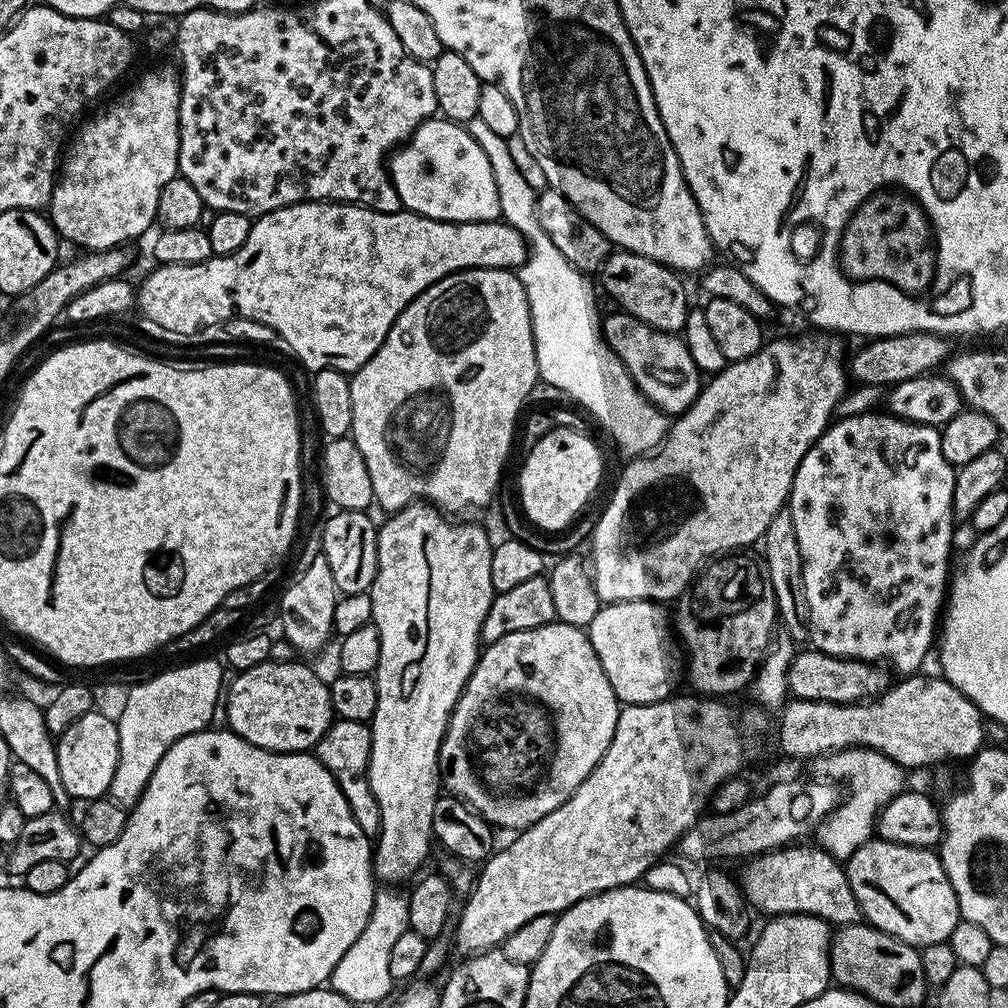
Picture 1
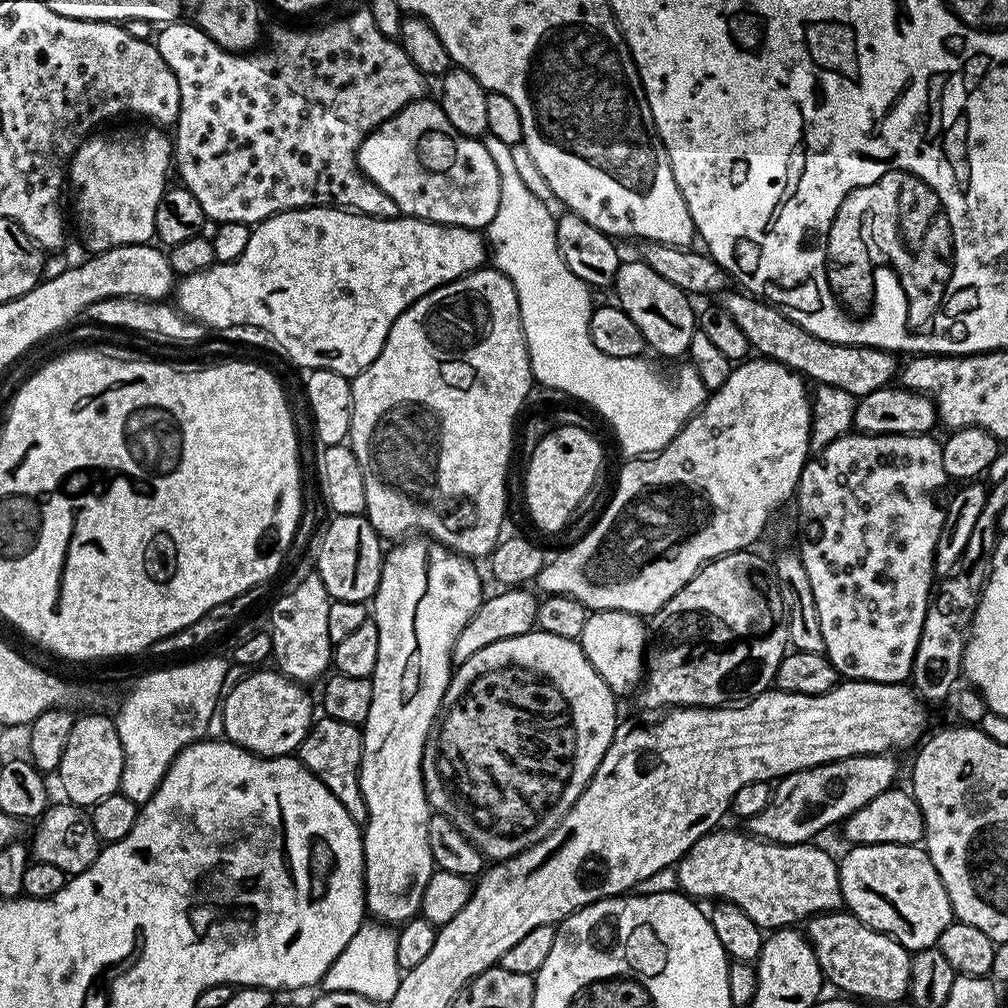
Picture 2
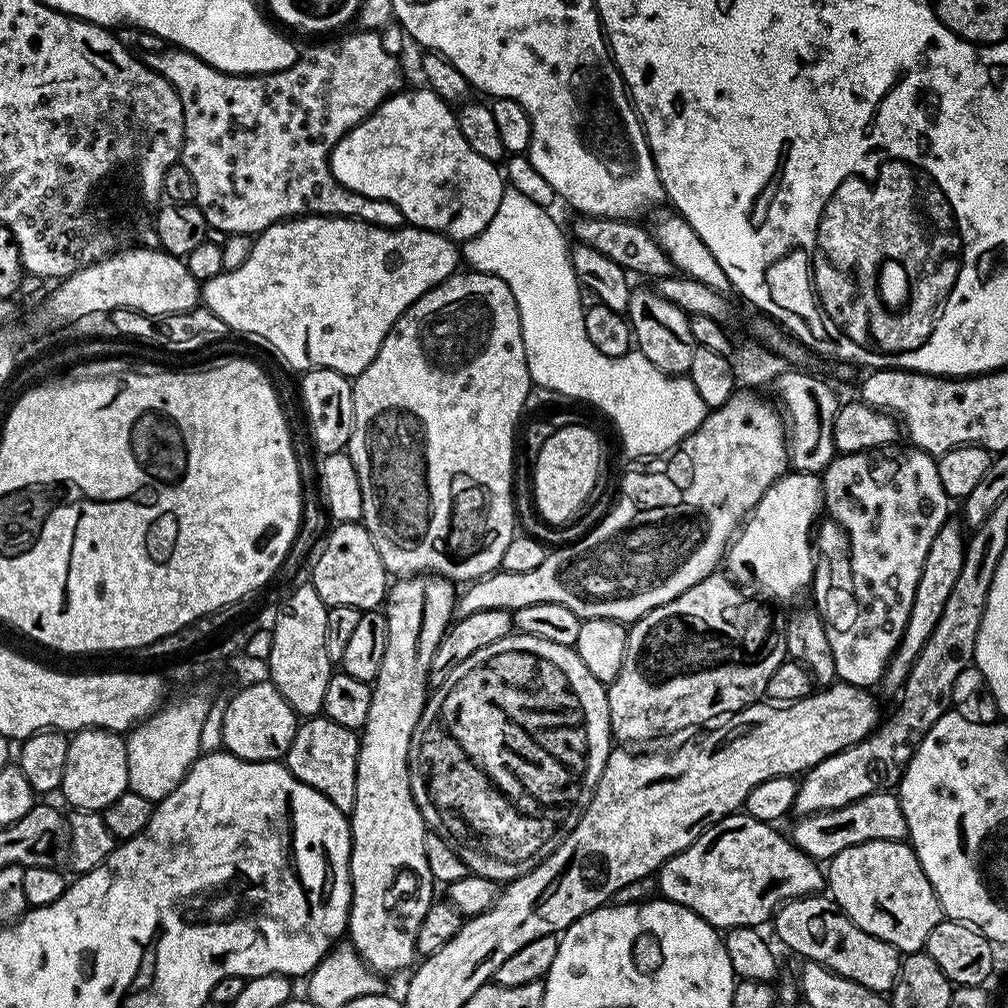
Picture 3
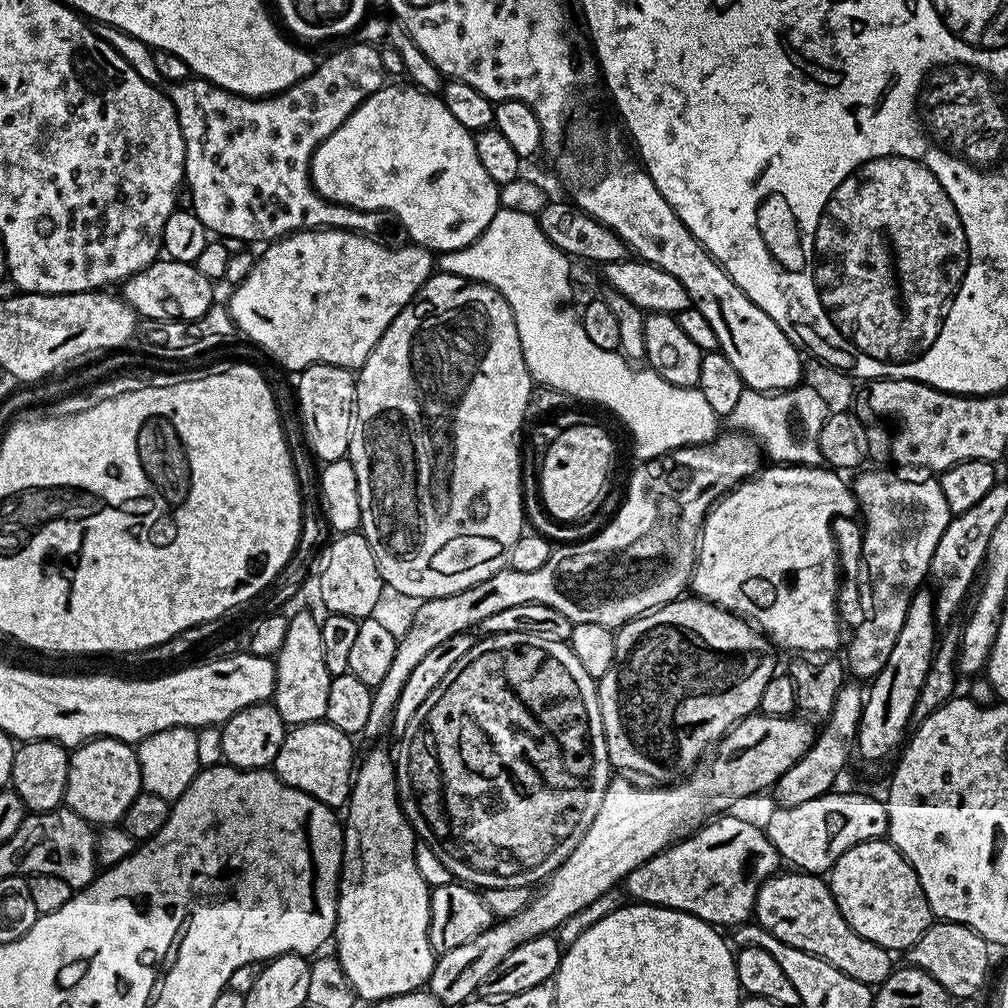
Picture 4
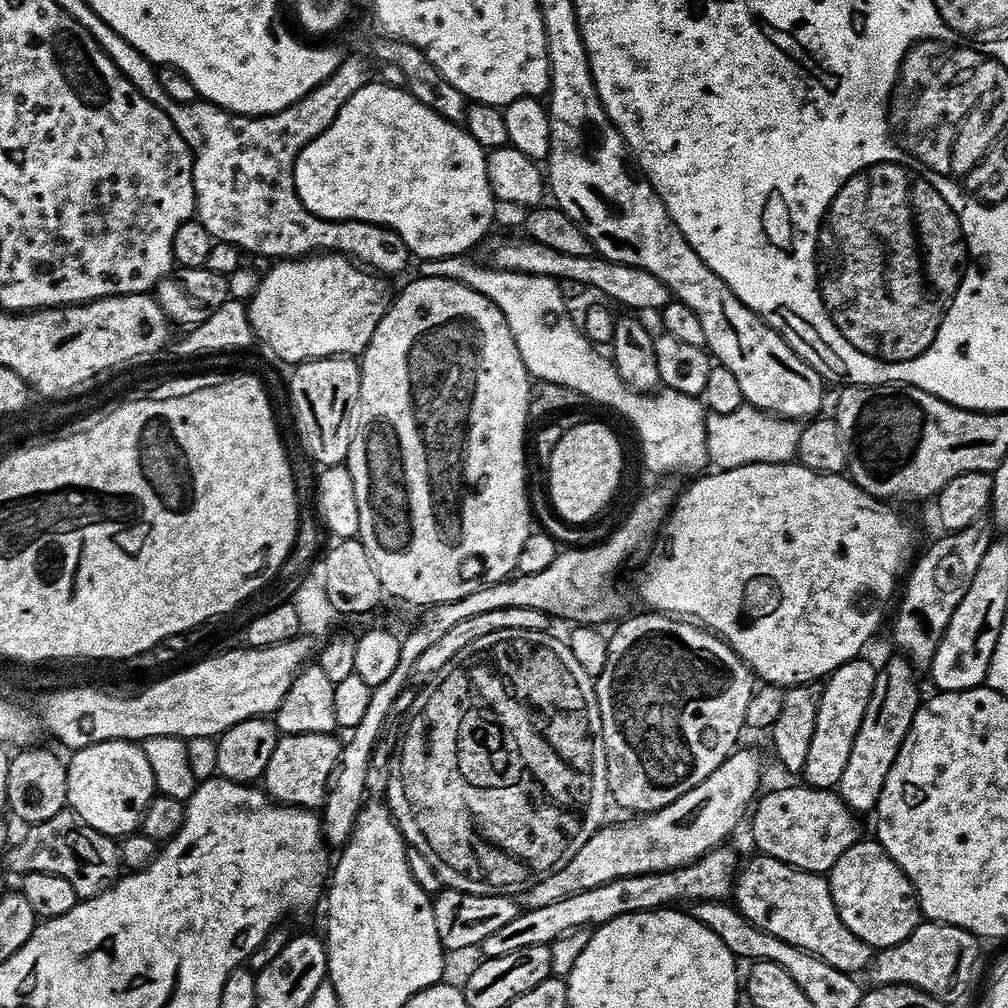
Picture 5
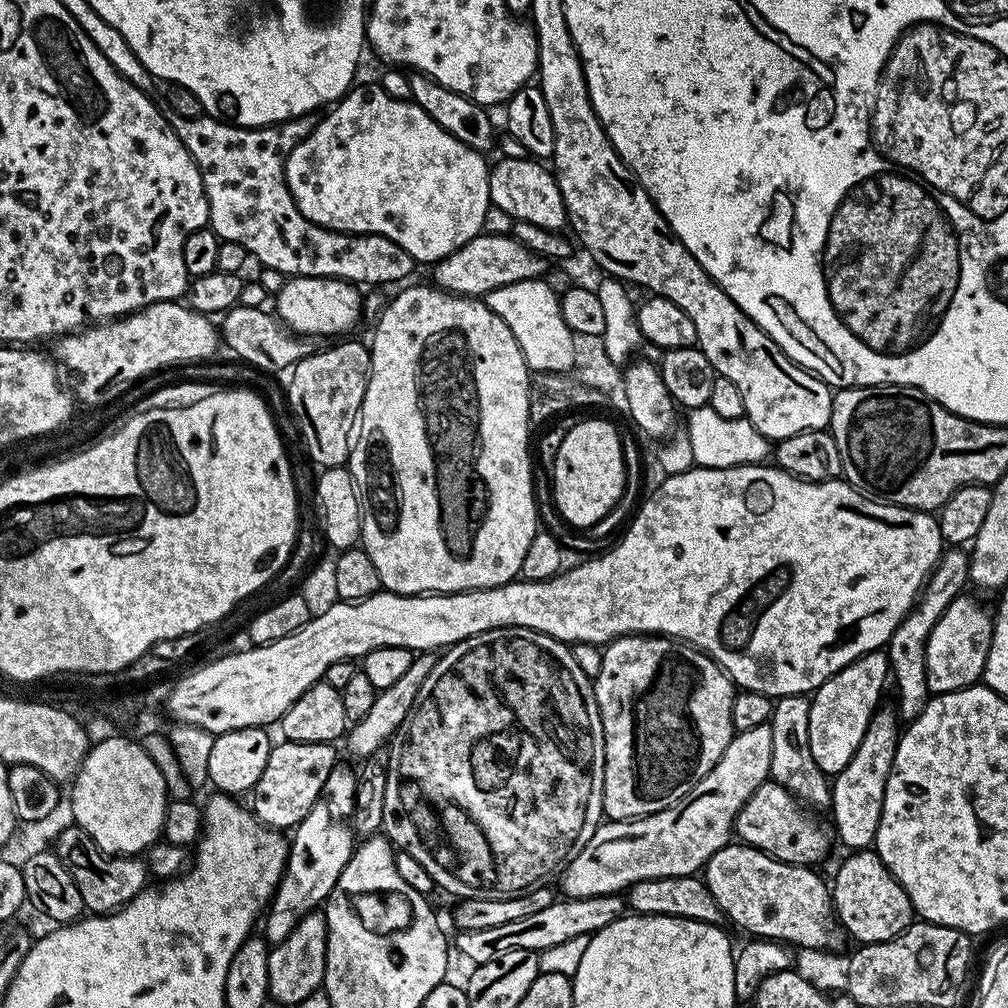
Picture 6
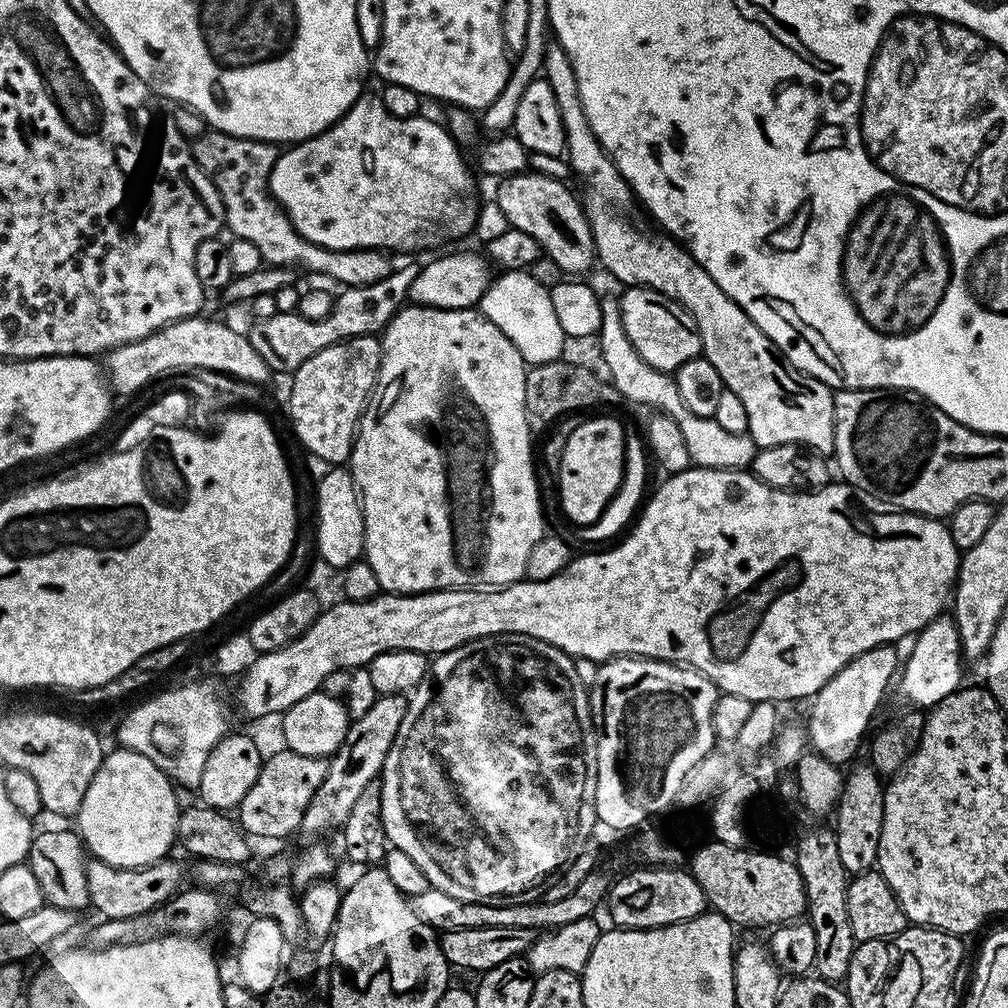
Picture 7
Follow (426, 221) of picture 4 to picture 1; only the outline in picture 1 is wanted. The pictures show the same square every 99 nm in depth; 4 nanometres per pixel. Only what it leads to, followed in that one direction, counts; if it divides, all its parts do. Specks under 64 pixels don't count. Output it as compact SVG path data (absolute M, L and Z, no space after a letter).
M433 118L422 122L412 137L391 153L390 175L401 205L419 216L459 224L495 220L500 216L494 170L490 170L490 162L486 154L482 154L482 146L474 142L467 127L454 120Z

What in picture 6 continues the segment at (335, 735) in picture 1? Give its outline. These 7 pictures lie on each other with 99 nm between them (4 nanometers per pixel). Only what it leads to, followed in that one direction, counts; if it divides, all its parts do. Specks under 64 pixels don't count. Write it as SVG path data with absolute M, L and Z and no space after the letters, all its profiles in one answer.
M284 740L273 743L270 758L266 758L266 770L262 770L262 778L258 778L254 789L255 795L260 795L260 800L250 804L251 811L267 828L295 829L320 797L322 786L326 786L326 778L330 778L330 770L338 762L334 749L332 744L314 742Z

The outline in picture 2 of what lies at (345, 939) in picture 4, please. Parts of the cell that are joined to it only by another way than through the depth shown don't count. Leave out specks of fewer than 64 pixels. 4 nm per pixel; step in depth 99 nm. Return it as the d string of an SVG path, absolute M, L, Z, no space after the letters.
M408 538L397 544L397 548L387 549L378 590L370 601L370 618L378 626L378 662L370 677L372 701L362 726L364 749L360 767L360 785L368 811L368 820L362 826L364 906L369 917L377 916L372 918L388 926L399 926L419 913L426 882L430 882L434 871L428 841L430 809L422 778L424 747L433 735L448 683L452 681L454 642L485 595L480 572L469 557L450 552L431 538Z

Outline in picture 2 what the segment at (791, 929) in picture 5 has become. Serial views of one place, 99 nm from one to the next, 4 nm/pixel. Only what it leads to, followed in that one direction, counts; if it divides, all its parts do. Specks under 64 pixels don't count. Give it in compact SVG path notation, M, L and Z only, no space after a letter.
M847 910L822 912L811 917L806 924L806 935L825 981L841 988L845 997L855 998L860 1002L877 1000L880 1006L886 1006L908 996L912 953L893 936L866 926Z

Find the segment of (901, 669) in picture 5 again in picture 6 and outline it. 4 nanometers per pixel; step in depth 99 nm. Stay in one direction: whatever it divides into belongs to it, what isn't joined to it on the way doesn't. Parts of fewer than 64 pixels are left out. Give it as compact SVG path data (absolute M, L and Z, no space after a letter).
M895 707L877 708L870 718L870 726L866 726L866 734L862 734L862 742L858 742L858 750L854 750L854 758L850 758L850 762L846 762L843 770L835 773L831 781L830 813L832 812L832 820L836 823L834 836L839 843L841 840L848 850L868 850L876 843L886 782L890 778L901 731L902 724Z

